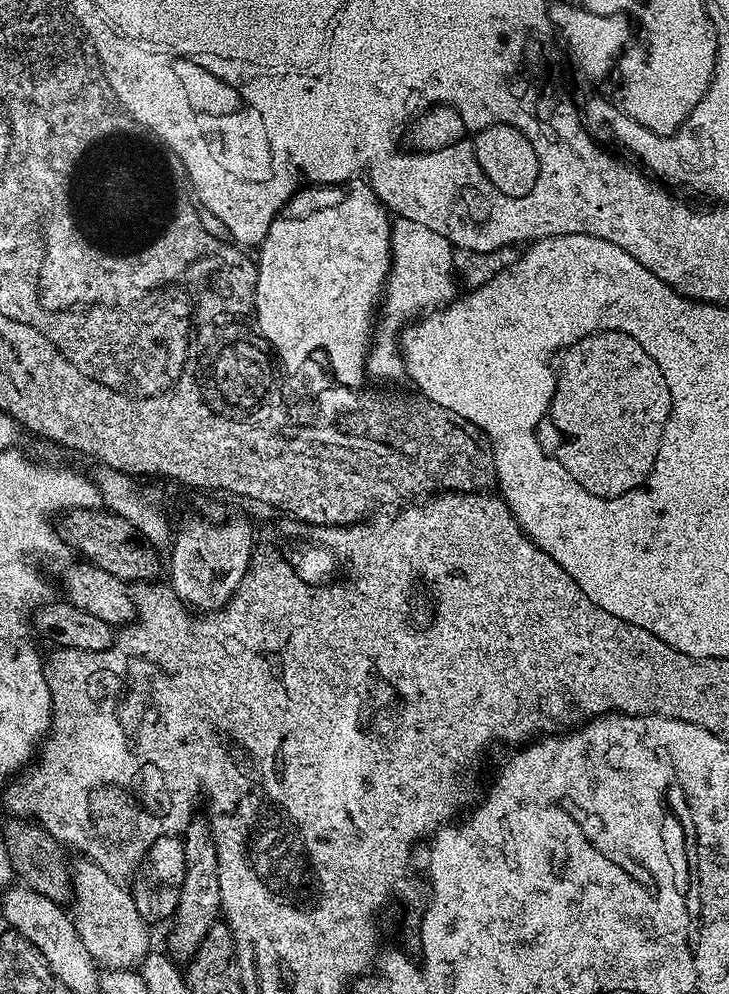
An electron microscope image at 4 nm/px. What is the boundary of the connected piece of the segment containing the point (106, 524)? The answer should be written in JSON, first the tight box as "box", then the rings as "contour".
{"box":[58,508,162,582],"contour":[[[74,508],[74,509],[65,511],[63,515],[59,517],[59,520],[58,520],[58,535],[61,541],[63,541],[65,545],[67,545],[67,547],[69,544],[70,547],[77,548],[77,550],[80,551],[82,555],[84,555],[81,557],[83,557],[83,559],[87,561],[87,563],[97,564],[99,568],[101,568],[102,570],[107,570],[109,574],[114,574],[114,578],[118,578],[119,580],[123,580],[125,582],[133,582],[132,580],[140,580],[139,582],[152,582],[152,581],[155,581],[157,577],[159,577],[156,575],[159,574],[160,570],[162,572],[162,564],[160,568],[160,556],[158,553],[155,552],[154,549],[152,549],[152,544],[150,541],[148,541],[151,539],[149,539],[149,537],[145,535],[145,533],[141,532],[139,527],[133,524],[132,521],[127,520],[126,517],[119,515],[111,510],[93,510],[90,508]]]}

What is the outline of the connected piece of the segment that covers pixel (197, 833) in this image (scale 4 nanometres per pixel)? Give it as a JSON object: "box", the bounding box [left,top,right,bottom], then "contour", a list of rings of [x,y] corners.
{"box":[168,818,220,962],"contour":[[[193,818],[182,833],[186,854],[186,878],[182,878],[182,890],[178,898],[176,914],[171,921],[172,933],[168,936],[171,955],[177,961],[187,962],[198,950],[202,938],[217,923],[220,911],[220,887],[218,886],[218,850],[214,846],[212,826],[204,818]]]}

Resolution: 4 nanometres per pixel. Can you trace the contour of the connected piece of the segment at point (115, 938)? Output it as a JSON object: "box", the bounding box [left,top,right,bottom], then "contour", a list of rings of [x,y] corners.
{"box":[70,863,150,969],"contour":[[[83,863],[72,868],[74,903],[71,905],[70,915],[76,924],[78,938],[82,938],[86,950],[90,950],[97,965],[105,969],[135,969],[150,951],[149,925],[138,914],[138,906],[134,906],[131,891],[125,885],[123,888],[120,885],[123,883],[117,877],[109,875],[96,864]]]}

